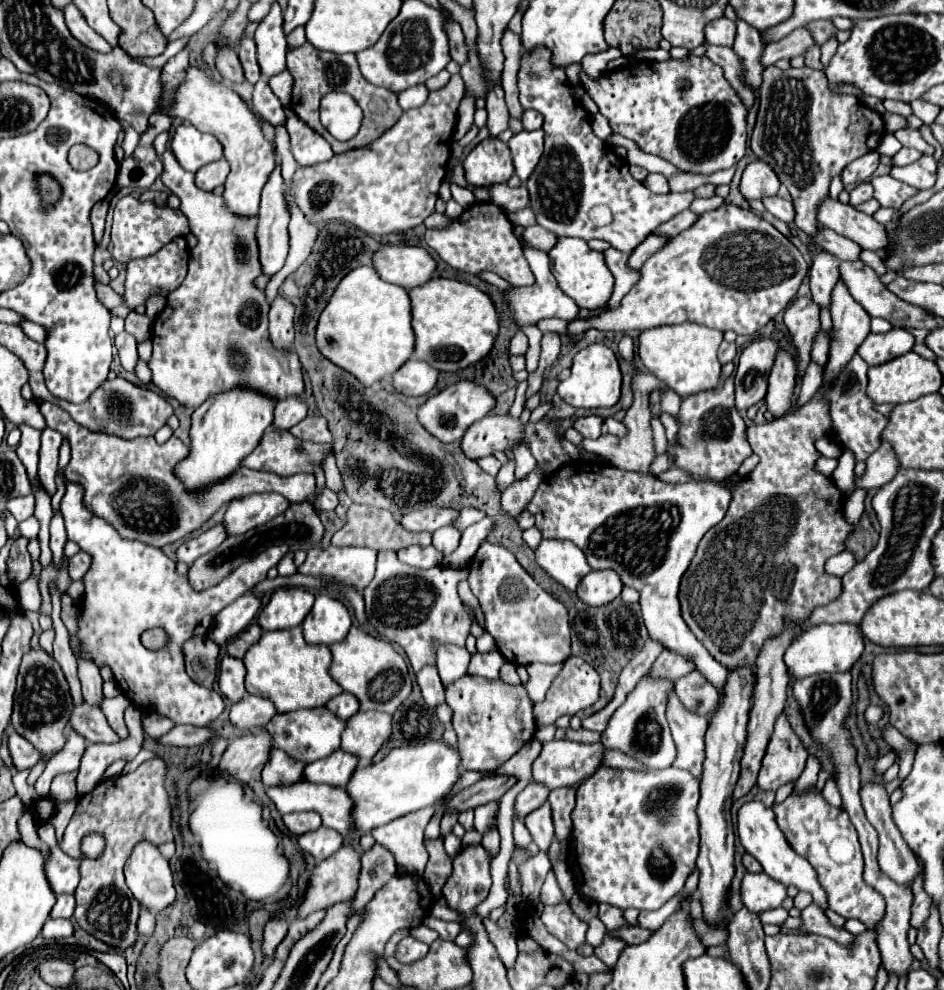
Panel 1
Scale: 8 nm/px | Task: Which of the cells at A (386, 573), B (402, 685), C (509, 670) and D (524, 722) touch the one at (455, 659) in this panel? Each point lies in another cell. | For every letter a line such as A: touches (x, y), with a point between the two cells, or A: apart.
A: touches (445, 643)
B: apart
C: apart
D: touches (455, 679)

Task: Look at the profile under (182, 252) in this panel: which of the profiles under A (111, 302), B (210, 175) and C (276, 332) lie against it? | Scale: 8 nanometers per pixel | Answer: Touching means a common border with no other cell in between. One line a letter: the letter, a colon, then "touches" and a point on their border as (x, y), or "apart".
A: touches (119, 304)
B: apart
C: apart

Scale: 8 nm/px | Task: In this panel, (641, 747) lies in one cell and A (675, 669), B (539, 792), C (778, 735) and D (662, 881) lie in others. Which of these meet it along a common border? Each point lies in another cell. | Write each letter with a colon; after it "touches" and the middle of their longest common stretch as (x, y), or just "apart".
A: touches (659, 678)
B: apart
C: apart
D: touches (660, 768)

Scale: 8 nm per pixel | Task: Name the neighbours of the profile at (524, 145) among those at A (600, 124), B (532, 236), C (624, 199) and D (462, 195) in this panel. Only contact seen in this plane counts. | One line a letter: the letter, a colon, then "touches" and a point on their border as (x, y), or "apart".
A: apart
B: apart
C: touches (540, 156)
D: apart

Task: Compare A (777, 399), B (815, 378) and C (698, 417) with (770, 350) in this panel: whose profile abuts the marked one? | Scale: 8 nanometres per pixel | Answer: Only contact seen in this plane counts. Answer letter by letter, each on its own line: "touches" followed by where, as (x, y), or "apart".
A: touches (770, 370)
B: apart
C: touches (734, 394)

